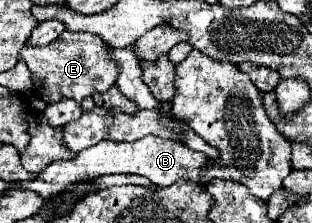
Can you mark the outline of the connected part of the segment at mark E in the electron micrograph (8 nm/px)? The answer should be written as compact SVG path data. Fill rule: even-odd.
M66 30L58 40L54 40L48 46L42 46L42 48L24 46L20 50L18 60L28 66L34 82L32 94L40 96L40 100L50 104L68 96L68 98L74 98L76 102L82 102L86 96L92 96L94 92L106 92L110 86L114 86L120 70L108 58L108 50L110 50L108 44L104 44L100 36Z

